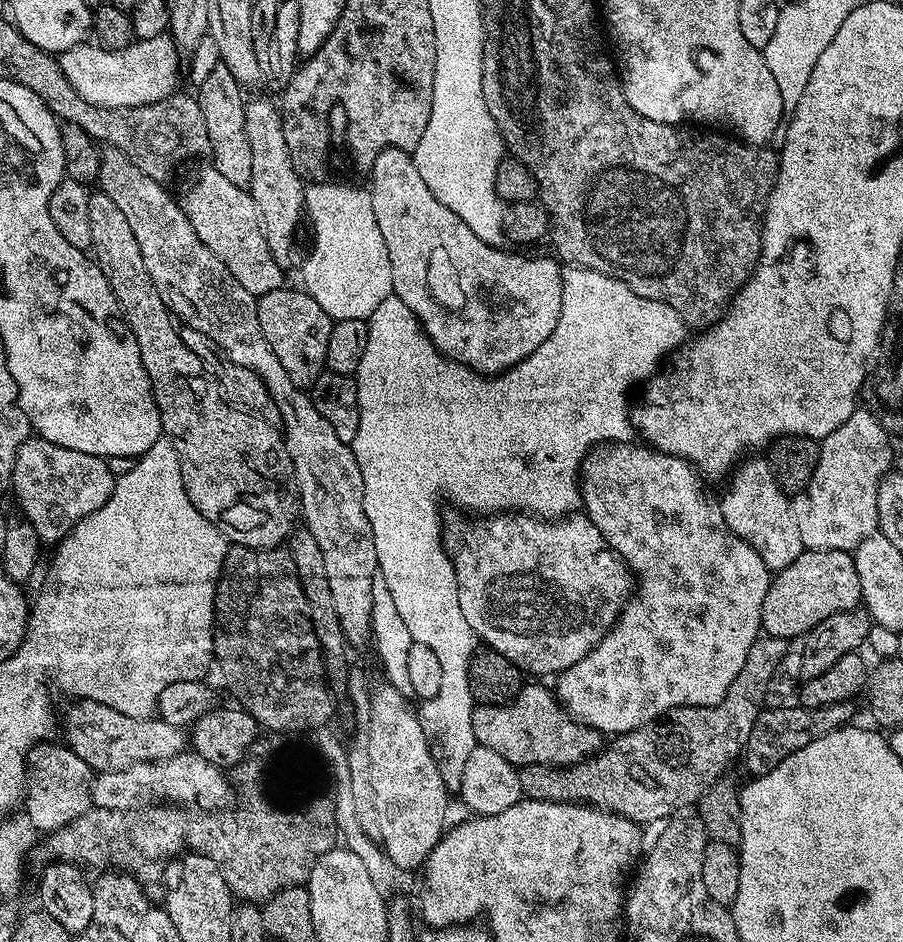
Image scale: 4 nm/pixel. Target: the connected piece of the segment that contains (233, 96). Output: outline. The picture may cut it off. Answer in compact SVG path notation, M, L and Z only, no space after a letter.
M221 63L215 65L204 76L200 84L198 99L202 106L202 118L206 122L206 134L210 134L210 160L218 170L234 186L247 188L250 182L251 159L250 142L246 138L246 118L244 106L246 96L243 96L242 86L237 83L234 74L226 70Z

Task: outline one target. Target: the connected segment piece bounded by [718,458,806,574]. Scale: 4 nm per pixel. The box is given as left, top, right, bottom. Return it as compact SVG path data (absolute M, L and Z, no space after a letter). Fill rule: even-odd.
M767 459L747 460L735 465L730 476L733 484L725 490L724 497L719 497L718 500L720 513L728 529L738 538L745 540L758 554L758 558L762 558L769 573L775 574L781 572L786 566L790 566L790 562L794 562L794 558L798 558L798 554L802 554L806 549L802 542L802 534L798 534L798 522L794 522L789 493L785 492L774 478L772 467L768 465Z

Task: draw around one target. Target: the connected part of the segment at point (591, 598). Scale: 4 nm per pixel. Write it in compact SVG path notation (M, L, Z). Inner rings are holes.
M488 514L483 518L472 519L476 520L452 520L449 524L447 521L442 532L442 543L444 551L452 557L454 574L458 582L458 606L462 606L462 618L466 618L466 623L472 628L473 636L483 643L485 640L488 643L485 645L491 651L502 654L502 658L514 662L514 666L518 666L521 673L532 678L544 678L540 676L552 678L574 666L574 662L582 662L582 658L590 654L592 647L614 627L621 610L628 603L628 597L633 595L634 577L622 557L605 542L598 526L594 526L594 522L584 514L569 514L553 520L537 518L531 514Z

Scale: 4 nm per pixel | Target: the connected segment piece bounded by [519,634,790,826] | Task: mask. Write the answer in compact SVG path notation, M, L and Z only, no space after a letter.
M767 634L757 636L754 646L750 646L750 651L746 653L746 666L738 670L738 678L730 682L730 690L726 690L726 698L722 698L722 702L714 706L671 708L651 724L613 735L609 739L612 741L609 744L607 741L596 755L575 766L554 768L547 764L525 764L519 769L521 793L529 800L553 800L559 804L583 802L588 806L616 812L641 826L652 824L655 820L667 821L691 809L716 782L726 776L729 771L727 768L735 760L737 763L741 759L750 738L750 730L754 730L758 714L766 707L766 690L772 677L780 671L782 658L789 650L787 640Z

